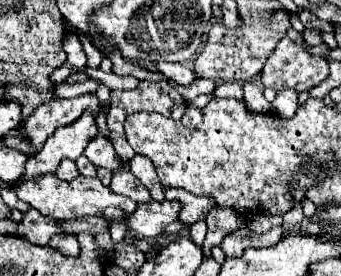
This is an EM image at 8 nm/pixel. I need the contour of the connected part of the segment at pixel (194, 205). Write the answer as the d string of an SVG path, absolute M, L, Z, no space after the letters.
M178 188L166 190L166 200L172 200L172 198L182 202L180 220L184 224L194 224L198 220L204 220L206 214L210 212L210 208L214 206L212 196L192 196L190 192L184 192L184 190L178 190Z

